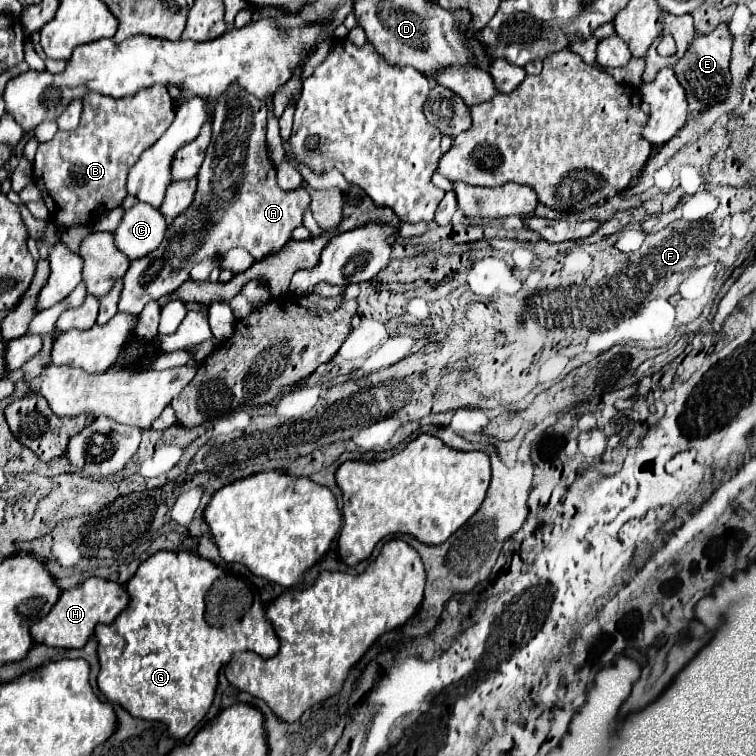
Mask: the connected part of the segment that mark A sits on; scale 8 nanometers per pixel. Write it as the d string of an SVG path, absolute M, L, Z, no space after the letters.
M233 83L233 85L229 85L229 91L225 91L225 95L221 95L217 101L213 101L213 105L215 105L215 107L213 107L213 137L211 137L211 143L209 143L209 147L207 147L207 155L205 155L205 161L203 161L203 165L201 165L201 171L199 171L199 175L197 175L197 181L199 181L199 183L197 183L195 199L193 199L193 203L189 205L189 209L187 209L183 215L179 215L179 217L167 227L167 233L165 233L161 245L159 245L153 253L149 253L149 255L145 255L145 257L135 259L135 261L129 263L129 269L127 269L125 279L123 279L123 293L121 293L121 297L163 297L163 295L175 291L185 279L189 279L191 267L195 267L195 265L201 263L203 259L219 259L219 257L223 257L223 255L225 255L229 249L233 249L233 247L245 247L255 259L263 259L265 255L271 255L271 253L281 251L281 247L291 239L291 231L293 231L295 227L303 225L303 211L305 211L305 207L311 203L311 197L309 197L309 193L307 193L303 187L297 187L297 189L291 189L291 191L283 191L283 189L279 189L279 185L277 185L277 171L275 171L273 161L269 159L269 151L267 151L267 143L265 143L265 133L267 133L267 107L265 107L265 103L263 103L261 99L257 99L255 95L247 93L245 89L237 87L237 83Z

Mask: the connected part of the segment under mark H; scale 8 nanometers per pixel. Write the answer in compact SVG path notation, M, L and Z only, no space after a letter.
M89 577L81 585L61 591L61 595L59 595L57 603L53 605L53 609L49 611L49 615L31 627L31 639L35 643L43 643L49 647L79 649L93 635L95 625L113 623L113 619L127 605L129 605L129 595L127 595L123 585L101 579L101 577Z

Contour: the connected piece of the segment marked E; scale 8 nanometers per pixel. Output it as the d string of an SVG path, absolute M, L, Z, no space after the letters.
M721 23L721 25L717 25L715 31L705 33L705 35L697 35L691 41L685 57L679 59L677 65L673 67L677 81L681 83L681 87L685 87L691 115L697 115L701 109L727 99L729 85L731 85L731 75L729 75L731 43L733 43L733 39L731 39L729 27L725 23Z

